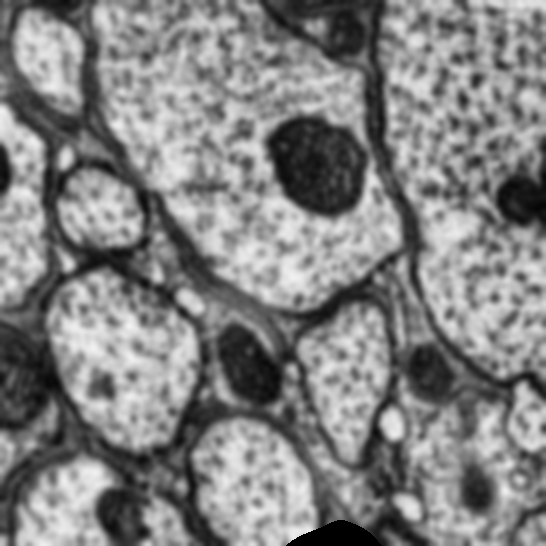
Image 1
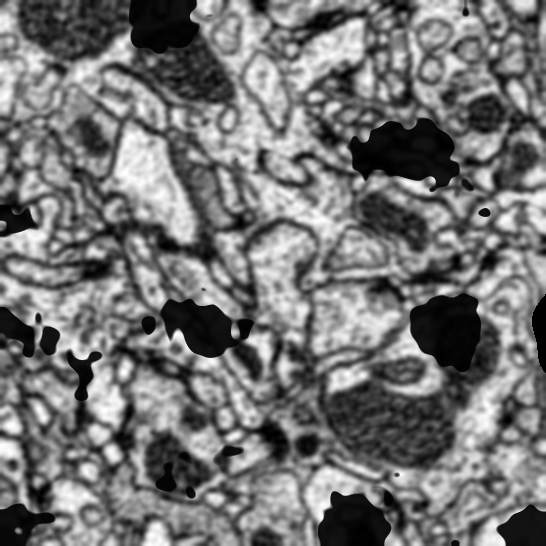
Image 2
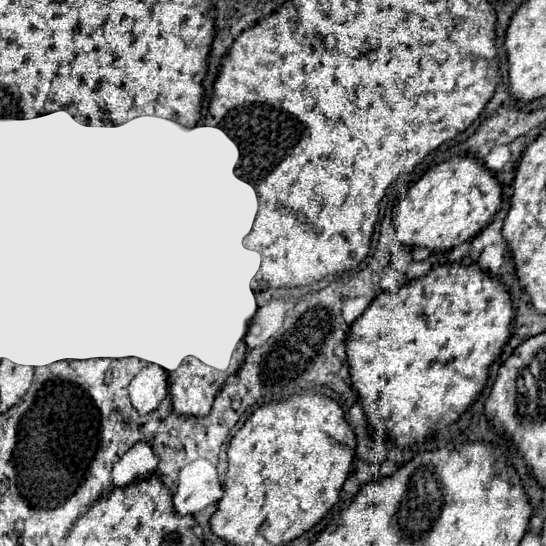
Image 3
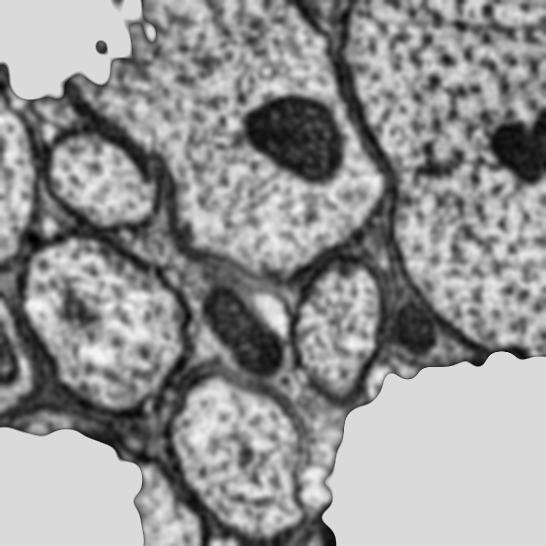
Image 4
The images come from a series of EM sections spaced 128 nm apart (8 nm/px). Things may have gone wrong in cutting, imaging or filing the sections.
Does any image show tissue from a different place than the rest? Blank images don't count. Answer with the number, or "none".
2

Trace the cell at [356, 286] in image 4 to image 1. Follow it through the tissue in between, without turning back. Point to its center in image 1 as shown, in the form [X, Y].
[345, 360]

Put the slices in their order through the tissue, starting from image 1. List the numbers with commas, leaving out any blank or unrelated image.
1, 3, 4

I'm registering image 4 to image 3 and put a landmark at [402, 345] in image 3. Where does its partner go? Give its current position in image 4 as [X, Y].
[137, 332]

